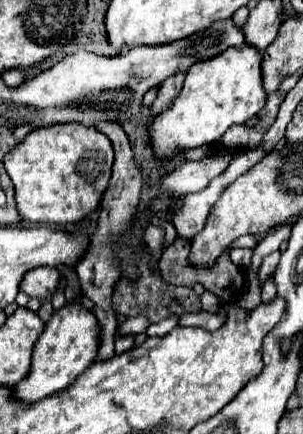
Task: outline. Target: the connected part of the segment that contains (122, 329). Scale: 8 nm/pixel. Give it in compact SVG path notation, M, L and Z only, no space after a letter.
M127 317L125 321L119 323L117 327L117 337L125 337L125 335L137 335L137 333L145 333L149 327L147 319L143 317Z

